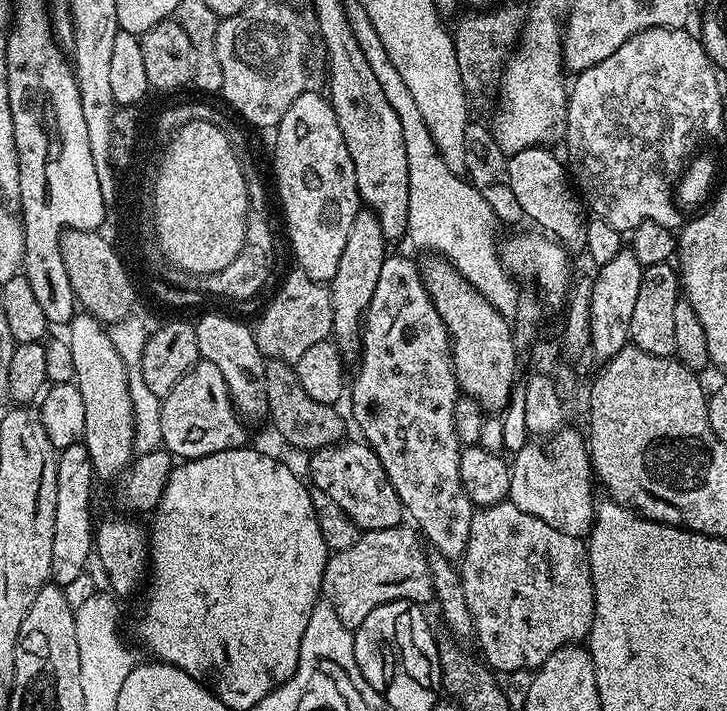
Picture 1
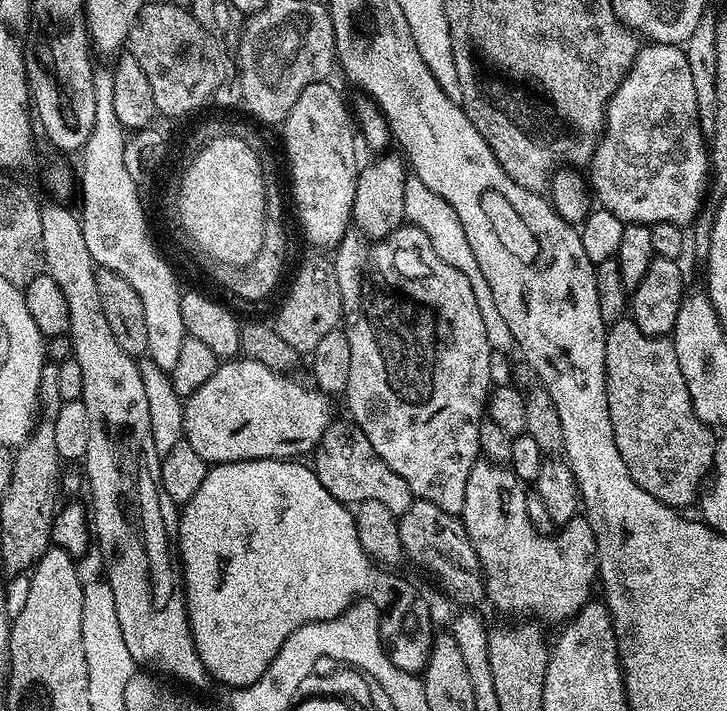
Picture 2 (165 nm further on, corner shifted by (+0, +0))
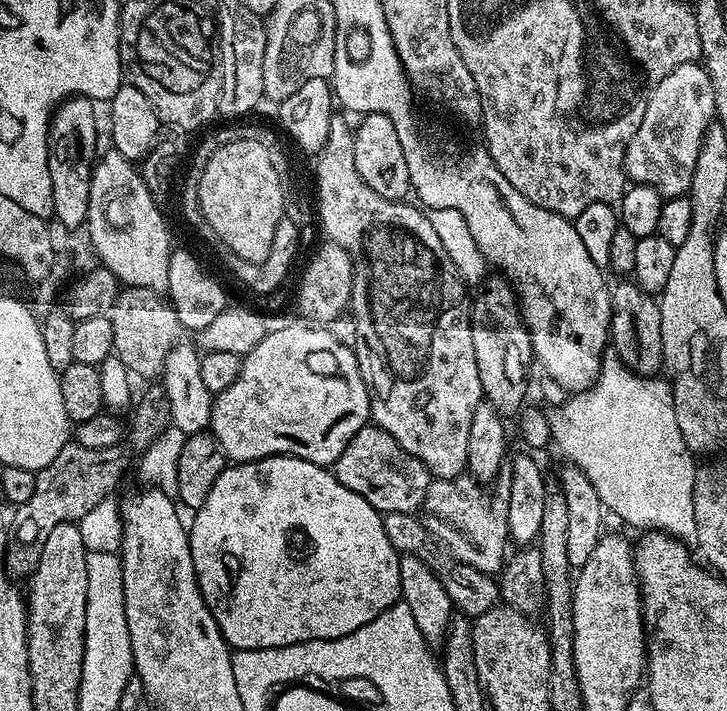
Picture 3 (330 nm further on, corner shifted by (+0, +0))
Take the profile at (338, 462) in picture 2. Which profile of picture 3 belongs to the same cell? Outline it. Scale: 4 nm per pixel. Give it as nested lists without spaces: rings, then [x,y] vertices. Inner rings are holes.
[[[366,426],[350,438],[346,450],[336,459],[334,475],[346,490],[362,494],[370,506],[380,513],[410,512],[419,513],[424,504],[430,483],[430,473],[425,464],[414,454],[406,454],[402,446],[386,430],[375,426]]]

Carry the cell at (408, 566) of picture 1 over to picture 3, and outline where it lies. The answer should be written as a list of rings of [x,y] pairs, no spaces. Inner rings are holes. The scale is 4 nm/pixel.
[[[467,474],[455,476],[453,480],[436,478],[429,483],[424,504],[418,513],[428,535],[447,546],[454,559],[461,560],[466,566],[474,566],[474,570],[482,570],[491,577],[495,577],[504,567],[510,548],[508,505],[504,503],[508,498],[507,479],[497,479],[495,488],[500,499],[497,508],[488,497],[489,489]]]

